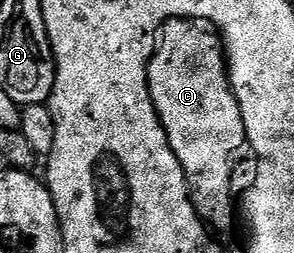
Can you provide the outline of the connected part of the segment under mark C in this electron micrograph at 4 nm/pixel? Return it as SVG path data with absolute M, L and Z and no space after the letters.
M172 18L161 28L157 49L153 52L153 59L149 62L149 91L152 102L155 104L157 115L163 124L164 131L167 132L168 143L171 144L172 151L175 152L176 159L179 160L180 167L184 170L184 179L187 180L189 199L196 214L200 216L202 222L216 233L227 231L233 224L233 202L231 200L231 158L233 154L244 149L247 139L245 136L245 125L243 124L242 110L238 107L238 100L234 96L228 74L227 55L223 49L223 43L216 33L208 25L191 18Z

